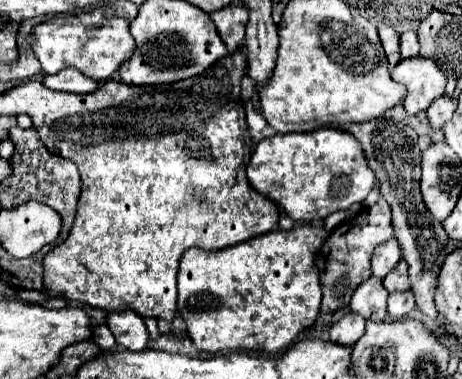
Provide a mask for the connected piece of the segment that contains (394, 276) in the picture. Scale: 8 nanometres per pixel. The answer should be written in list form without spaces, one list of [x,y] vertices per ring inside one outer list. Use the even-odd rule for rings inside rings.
[[[400,261],[382,281],[384,289],[388,293],[396,293],[396,291],[408,291],[410,289],[410,279],[408,279],[408,265],[404,261]]]

